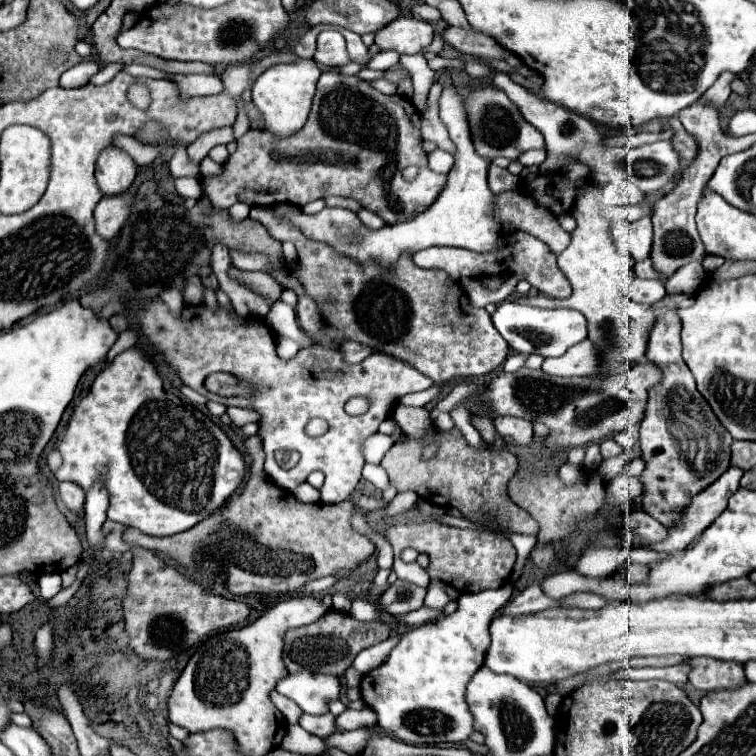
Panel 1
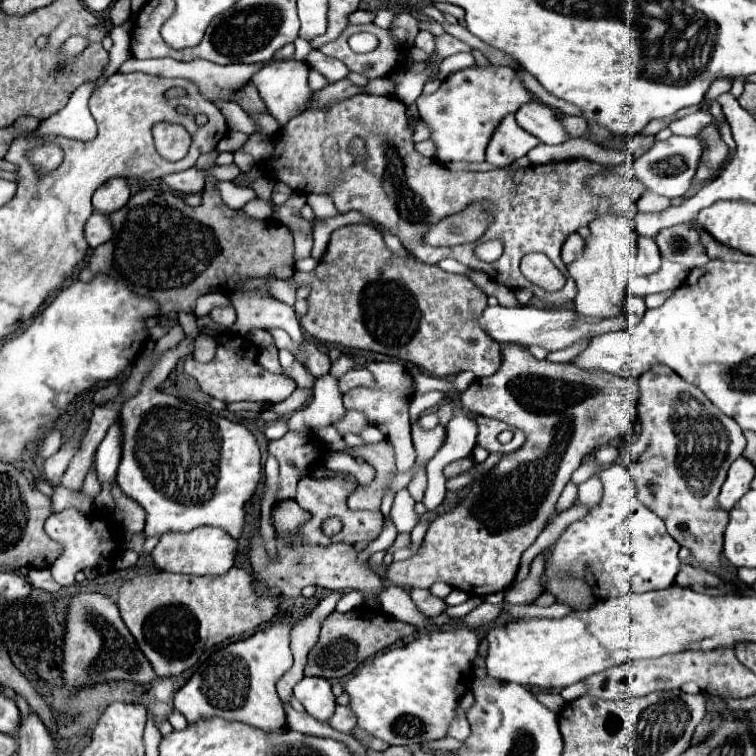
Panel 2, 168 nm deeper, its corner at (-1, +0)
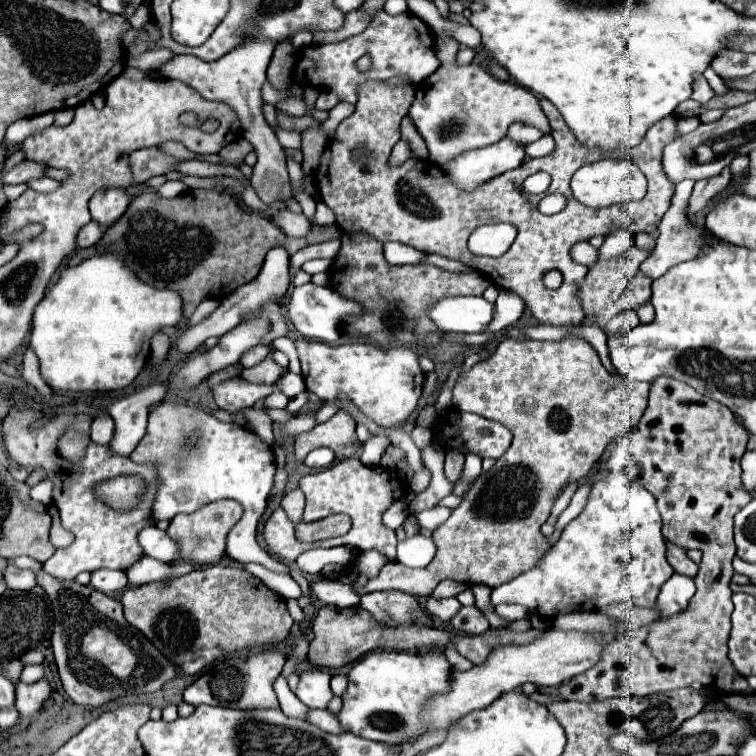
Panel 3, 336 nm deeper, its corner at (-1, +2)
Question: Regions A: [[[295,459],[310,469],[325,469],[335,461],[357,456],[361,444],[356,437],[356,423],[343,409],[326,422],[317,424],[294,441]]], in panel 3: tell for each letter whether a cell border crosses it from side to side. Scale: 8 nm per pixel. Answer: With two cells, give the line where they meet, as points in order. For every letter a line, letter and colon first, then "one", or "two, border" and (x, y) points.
A: two, border (336, 460), (332, 451), (328, 447), (321, 445), (314, 447), (304, 457), (304, 463)

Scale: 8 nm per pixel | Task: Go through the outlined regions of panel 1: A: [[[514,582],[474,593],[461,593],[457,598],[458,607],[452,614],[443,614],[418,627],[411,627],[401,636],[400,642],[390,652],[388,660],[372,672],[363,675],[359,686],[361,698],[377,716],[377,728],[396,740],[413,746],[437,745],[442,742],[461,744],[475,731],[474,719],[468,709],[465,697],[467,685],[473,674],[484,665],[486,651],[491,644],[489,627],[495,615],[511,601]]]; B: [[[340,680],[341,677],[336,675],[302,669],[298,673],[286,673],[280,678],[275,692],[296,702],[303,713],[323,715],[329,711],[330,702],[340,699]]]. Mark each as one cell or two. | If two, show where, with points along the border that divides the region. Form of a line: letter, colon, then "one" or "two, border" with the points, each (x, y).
A: one
B: one

